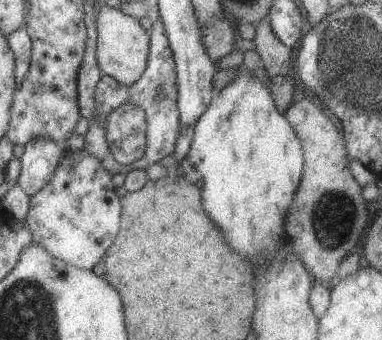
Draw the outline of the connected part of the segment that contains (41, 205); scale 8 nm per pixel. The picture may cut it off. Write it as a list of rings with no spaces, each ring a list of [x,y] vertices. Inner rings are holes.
[[[64,149],[52,179],[40,191],[30,196],[25,222],[31,229],[33,241],[62,261],[92,270],[115,242],[120,231],[121,198],[116,193],[117,187],[114,186],[112,177],[103,167],[103,163],[86,150]]]

